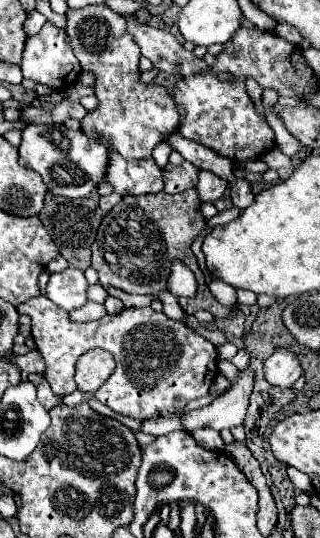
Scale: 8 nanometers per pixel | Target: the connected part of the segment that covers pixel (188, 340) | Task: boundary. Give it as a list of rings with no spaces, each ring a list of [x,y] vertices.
[[[46,296],[30,298],[16,306],[16,310],[32,318],[32,338],[46,362],[46,380],[58,396],[77,389],[74,375],[76,362],[82,354],[92,348],[108,350],[116,360],[116,368],[94,392],[94,398],[126,418],[144,422],[180,414],[190,400],[208,396],[218,374],[216,346],[186,324],[172,320],[150,306],[124,308],[120,314],[106,314],[96,322],[84,324],[70,320],[70,314]]]

